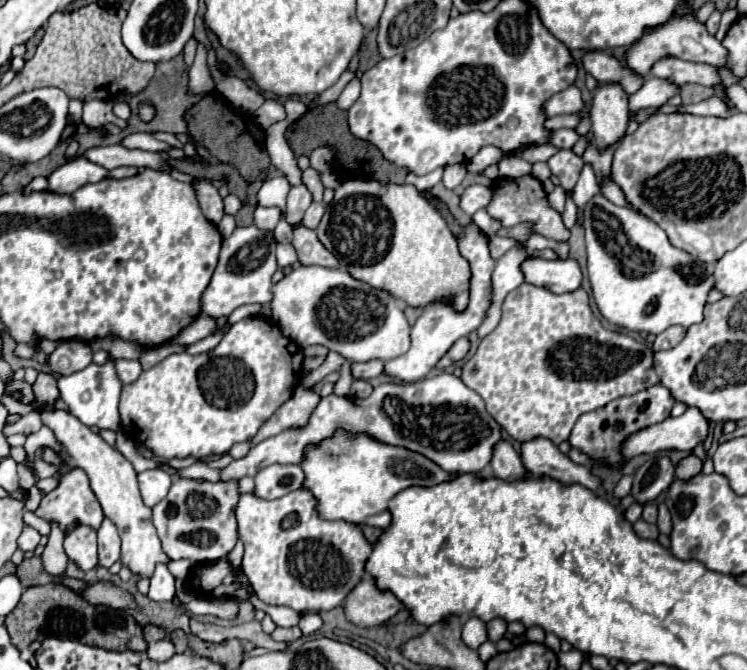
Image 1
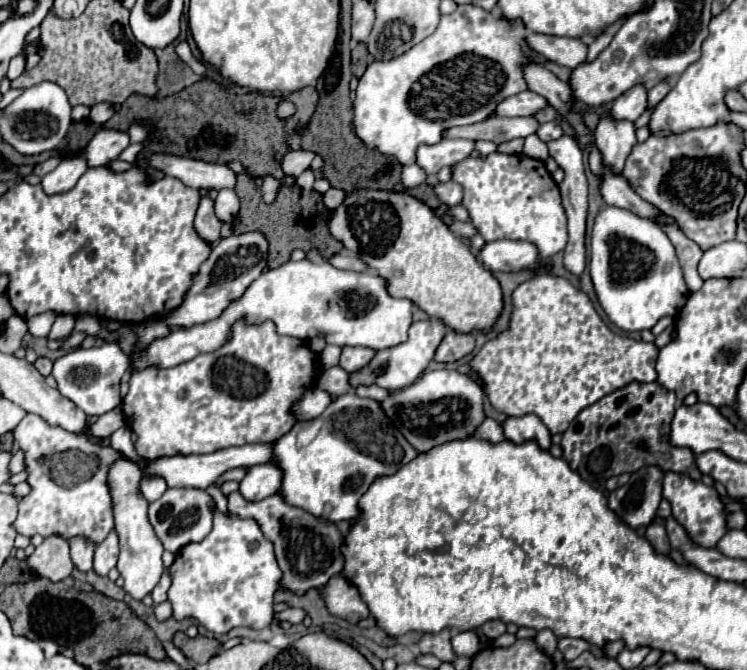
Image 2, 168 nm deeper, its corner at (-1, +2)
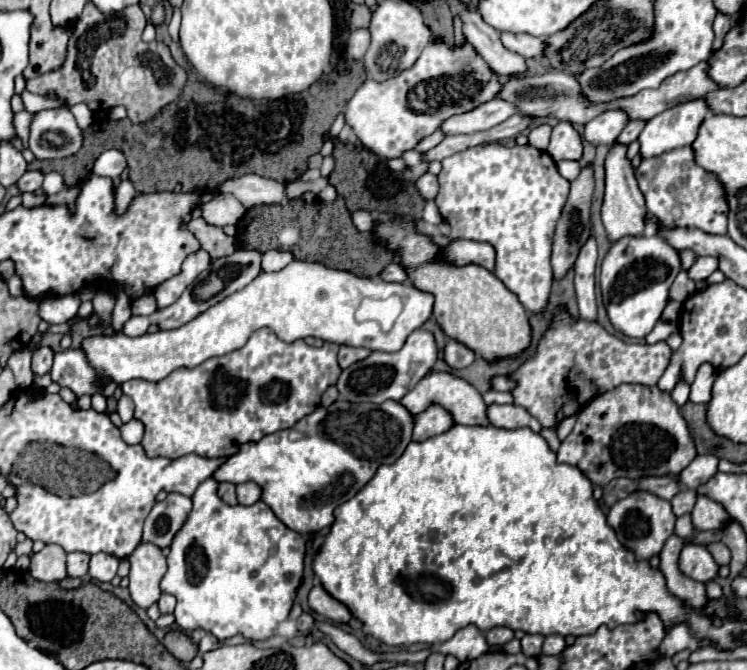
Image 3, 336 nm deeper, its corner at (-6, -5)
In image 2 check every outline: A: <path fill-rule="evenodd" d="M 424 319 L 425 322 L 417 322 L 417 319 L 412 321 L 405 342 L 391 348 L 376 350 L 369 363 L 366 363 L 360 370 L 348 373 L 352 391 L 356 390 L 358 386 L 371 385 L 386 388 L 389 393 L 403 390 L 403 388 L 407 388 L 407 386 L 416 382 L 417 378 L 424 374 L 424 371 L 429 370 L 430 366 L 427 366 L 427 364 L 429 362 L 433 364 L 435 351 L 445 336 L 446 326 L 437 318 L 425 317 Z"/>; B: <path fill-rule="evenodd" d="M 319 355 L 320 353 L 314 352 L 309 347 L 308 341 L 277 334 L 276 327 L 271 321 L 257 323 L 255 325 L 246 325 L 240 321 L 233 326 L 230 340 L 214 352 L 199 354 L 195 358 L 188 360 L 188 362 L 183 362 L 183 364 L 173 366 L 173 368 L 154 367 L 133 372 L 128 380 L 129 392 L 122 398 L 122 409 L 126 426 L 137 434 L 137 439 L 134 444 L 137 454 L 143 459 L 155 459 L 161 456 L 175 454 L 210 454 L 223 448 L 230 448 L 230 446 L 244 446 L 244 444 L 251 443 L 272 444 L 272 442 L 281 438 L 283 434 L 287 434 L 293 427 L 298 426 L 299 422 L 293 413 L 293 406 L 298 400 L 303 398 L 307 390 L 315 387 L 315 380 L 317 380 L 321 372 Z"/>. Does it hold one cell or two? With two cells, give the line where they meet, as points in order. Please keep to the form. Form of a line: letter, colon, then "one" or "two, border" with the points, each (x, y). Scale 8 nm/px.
A: one
B: one

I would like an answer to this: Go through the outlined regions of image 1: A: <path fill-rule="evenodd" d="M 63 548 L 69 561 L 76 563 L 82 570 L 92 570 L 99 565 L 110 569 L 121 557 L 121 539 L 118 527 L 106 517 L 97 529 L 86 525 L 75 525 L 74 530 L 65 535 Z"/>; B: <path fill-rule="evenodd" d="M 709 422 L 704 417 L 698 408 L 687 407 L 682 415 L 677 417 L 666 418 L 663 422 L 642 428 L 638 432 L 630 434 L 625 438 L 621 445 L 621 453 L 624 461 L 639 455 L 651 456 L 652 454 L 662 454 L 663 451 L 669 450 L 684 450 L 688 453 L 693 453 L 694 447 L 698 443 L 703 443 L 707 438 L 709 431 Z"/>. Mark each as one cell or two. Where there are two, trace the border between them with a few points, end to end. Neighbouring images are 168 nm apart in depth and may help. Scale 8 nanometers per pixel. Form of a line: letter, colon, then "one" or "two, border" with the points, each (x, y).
A: two, border (97, 529), (96, 545), (99, 564)
B: one

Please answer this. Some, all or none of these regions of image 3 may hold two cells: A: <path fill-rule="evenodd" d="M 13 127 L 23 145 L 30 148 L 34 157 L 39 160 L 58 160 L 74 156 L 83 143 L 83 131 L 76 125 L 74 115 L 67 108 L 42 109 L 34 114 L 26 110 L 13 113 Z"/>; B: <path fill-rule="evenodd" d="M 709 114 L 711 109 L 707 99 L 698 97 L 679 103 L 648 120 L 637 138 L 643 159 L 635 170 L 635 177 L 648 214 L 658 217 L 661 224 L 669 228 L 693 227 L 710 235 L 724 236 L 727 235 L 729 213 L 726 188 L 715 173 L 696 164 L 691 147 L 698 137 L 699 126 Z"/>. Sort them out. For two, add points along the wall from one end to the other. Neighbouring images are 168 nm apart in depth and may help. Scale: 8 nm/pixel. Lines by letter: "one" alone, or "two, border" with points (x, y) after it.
A: two, border (33, 114), (28, 126), (27, 146)
B: two, border (690, 146), (679, 146), (655, 156), (643, 158)

